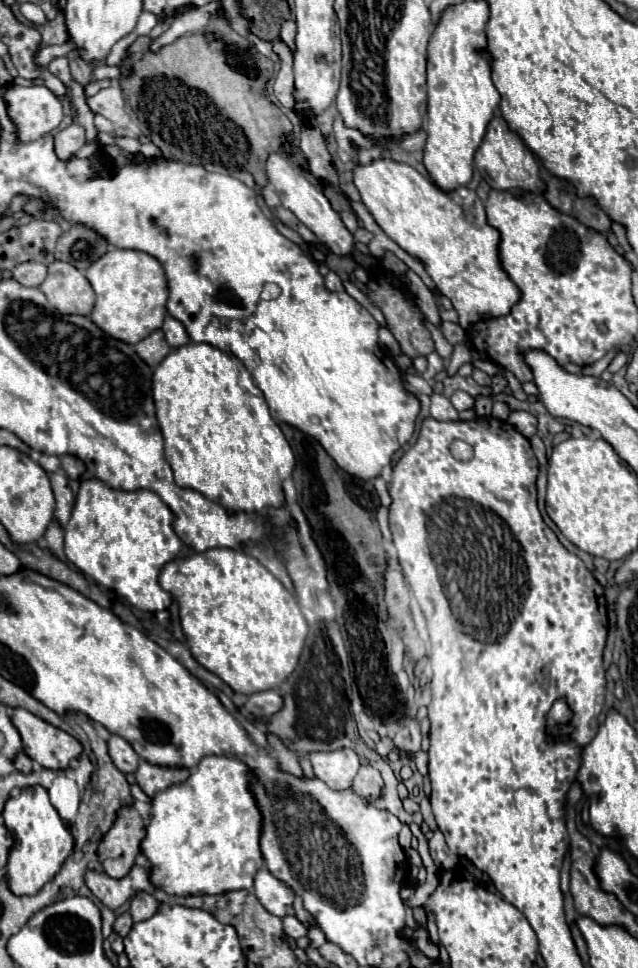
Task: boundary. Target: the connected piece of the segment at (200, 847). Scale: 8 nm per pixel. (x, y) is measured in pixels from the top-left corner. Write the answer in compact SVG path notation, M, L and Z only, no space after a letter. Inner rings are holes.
M204 756L200 764L192 770L184 784L170 786L152 798L150 822L146 826L146 838L140 844L142 854L152 864L150 882L174 896L204 896L222 894L230 890L252 890L254 874L262 862L262 852L258 850L260 838L260 814L250 798L250 776L248 766L228 756Z

